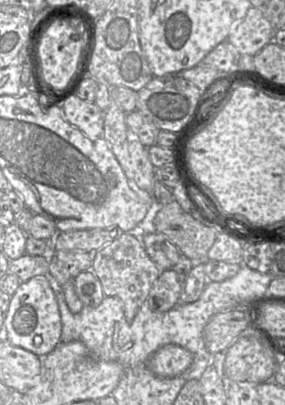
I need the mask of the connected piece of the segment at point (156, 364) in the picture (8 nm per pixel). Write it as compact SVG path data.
M167 344L151 355L147 367L157 376L170 378L185 372L192 362L193 354L189 350L177 344Z

